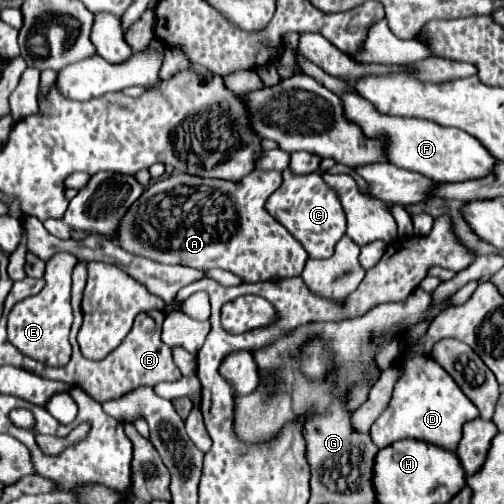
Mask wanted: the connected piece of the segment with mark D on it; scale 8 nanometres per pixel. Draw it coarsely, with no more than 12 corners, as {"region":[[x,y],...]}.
{"region":[[410,346],[378,448],[422,440],[456,450],[478,408],[446,370]]}

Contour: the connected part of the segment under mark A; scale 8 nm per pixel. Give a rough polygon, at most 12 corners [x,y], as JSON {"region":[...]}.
{"region":[[276,170],[176,172],[122,218],[160,264],[300,276],[302,244],[266,210]]}

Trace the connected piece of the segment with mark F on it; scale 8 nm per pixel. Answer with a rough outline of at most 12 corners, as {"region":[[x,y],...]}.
{"region":[[346,94],[344,114],[390,164],[434,182],[488,174],[494,158],[470,134],[390,118]]}

